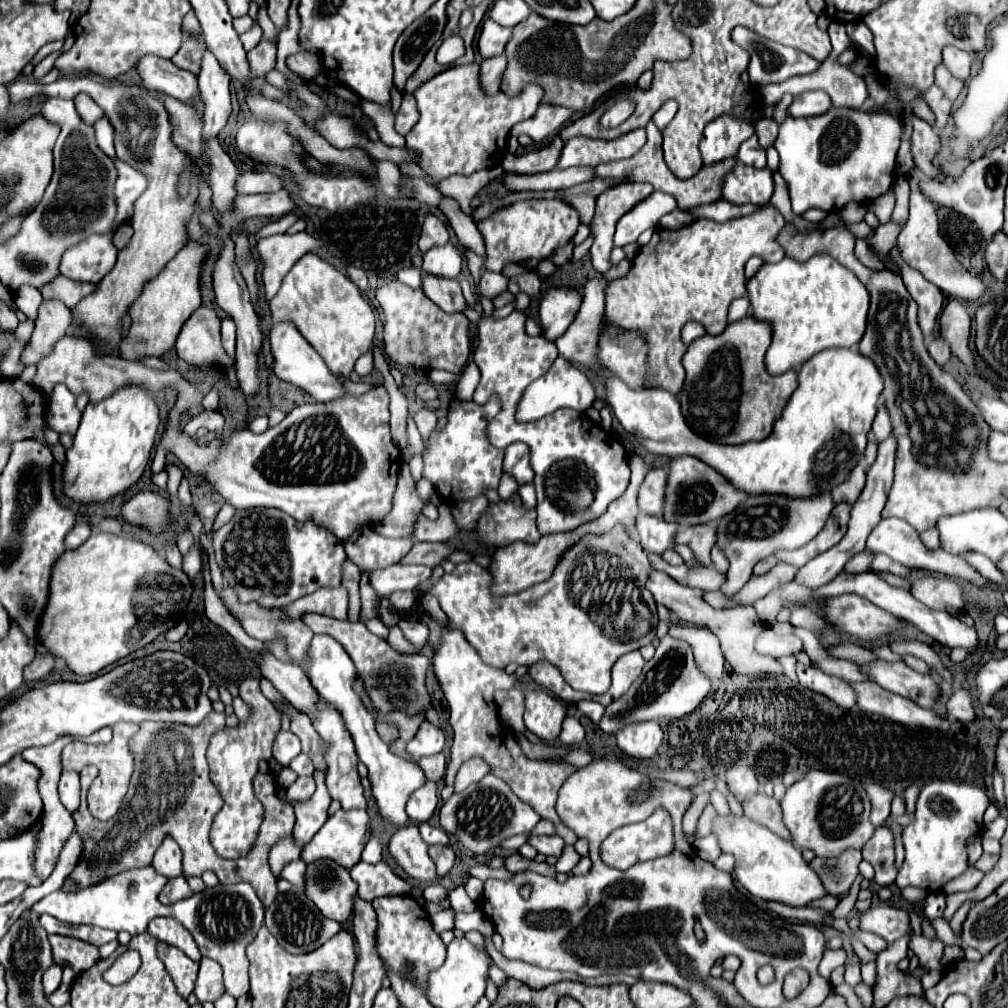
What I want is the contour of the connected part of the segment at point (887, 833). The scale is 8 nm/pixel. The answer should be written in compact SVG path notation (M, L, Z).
M882 826L874 830L874 836L862 848L862 858L868 860L876 872L874 882L878 886L892 886L896 880L894 868L894 832Z

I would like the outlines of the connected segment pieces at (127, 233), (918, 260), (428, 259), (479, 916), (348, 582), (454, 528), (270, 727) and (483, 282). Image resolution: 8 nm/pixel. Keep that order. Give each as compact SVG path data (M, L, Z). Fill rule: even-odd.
M122 227L116 230L114 237L113 237L113 243L116 246L116 248L120 251L123 248L125 248L133 235L133 229L130 227Z
M912 166L908 170L906 178L910 182L910 218L908 218L904 230L898 236L898 248L902 252L902 258L912 268L922 272L922 276L928 282L932 282L934 286L938 286L942 292L946 292L946 294L950 294L954 298L974 300L974 302L982 304L988 286L978 276L972 276L970 272L966 272L966 268L956 260L952 248L940 236L938 218L936 218L936 204L920 190L920 180L918 180L918 174L916 174L916 166Z
M446 242L442 246L434 246L424 254L424 266L422 270L428 274L436 276L446 276L446 278L456 278L462 270L462 250L454 246L452 242Z
M476 910L476 912L456 912L456 918L454 918L454 928L462 930L462 932L470 932L470 930L478 930L480 934L492 934L494 928L492 928L492 922L486 920L486 916Z
M350 560L344 562L344 584L342 586L346 586L352 592L352 596L356 596L356 600L360 600L360 592L358 592L360 574L362 574L360 568L356 568Z
M442 504L438 512L440 512L440 516L434 522L427 520L423 514L417 517L414 533L418 533L418 540L446 542L446 540L454 540L460 534L460 528L454 522L450 508L446 504Z
M246 678L240 684L240 698L254 710L248 722L240 722L240 728L226 728L224 732L218 732L208 746L210 776L224 798L224 808L216 814L212 824L210 842L216 852L220 842L224 842L224 846L228 844L228 858L232 860L244 856L258 836L264 810L252 792L252 778L258 772L258 762L270 760L274 738L282 728L282 716L274 708L274 704L262 694L258 678Z
M484 272L478 286L476 286L476 292L480 296L488 296L488 298L494 298L498 294L502 294L506 290L506 284L508 284L508 278L498 274L498 272Z

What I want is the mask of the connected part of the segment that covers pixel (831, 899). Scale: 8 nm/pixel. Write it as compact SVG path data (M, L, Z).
M826 895L819 900L811 902L807 907L823 908L828 912L832 912L838 906L839 902L840 898L832 895Z

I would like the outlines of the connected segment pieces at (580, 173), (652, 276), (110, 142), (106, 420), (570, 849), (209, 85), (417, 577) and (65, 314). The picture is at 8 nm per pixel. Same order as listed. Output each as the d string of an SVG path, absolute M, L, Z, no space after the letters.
M570 168L564 172L542 172L536 176L520 176L510 174L504 178L504 186L508 190L564 190L594 178L592 168Z
M766 204L744 218L724 224L716 222L712 230L710 226L700 226L700 220L680 230L656 228L652 240L634 256L630 272L620 280L608 282L608 320L616 320L620 328L652 328L648 332L648 360L652 360L652 372L656 372L654 388L680 392L684 384L682 356L686 354L686 344L680 338L682 326L696 320L708 334L724 332L730 302L746 296L744 264L752 256L760 256L764 262L782 260L780 244L774 240L784 224L786 220L780 210Z
M102 116L100 120L96 120L94 124L96 130L96 142L100 146L100 150L108 156L108 158L116 158L116 150L114 150L114 126L110 124L110 120L106 116Z
M124 386L112 396L88 404L82 412L80 428L72 448L66 452L64 494L72 500L108 500L128 490L144 472L160 426L156 398L142 386Z
M564 846L564 852L556 862L556 870L570 874L570 870L578 864L578 860L580 860L580 854L574 850L574 846Z
M204 50L200 74L200 94L204 96L204 136L216 136L230 116L230 88L228 74L220 68L216 56Z
M392 564L382 570L370 572L370 586L382 598L388 598L396 590L414 590L420 582L428 580L432 574L430 566L416 564Z
M44 300L38 310L36 328L30 338L30 346L24 352L24 364L36 364L40 356L48 354L52 344L68 334L72 326L70 308L66 308L60 300Z

